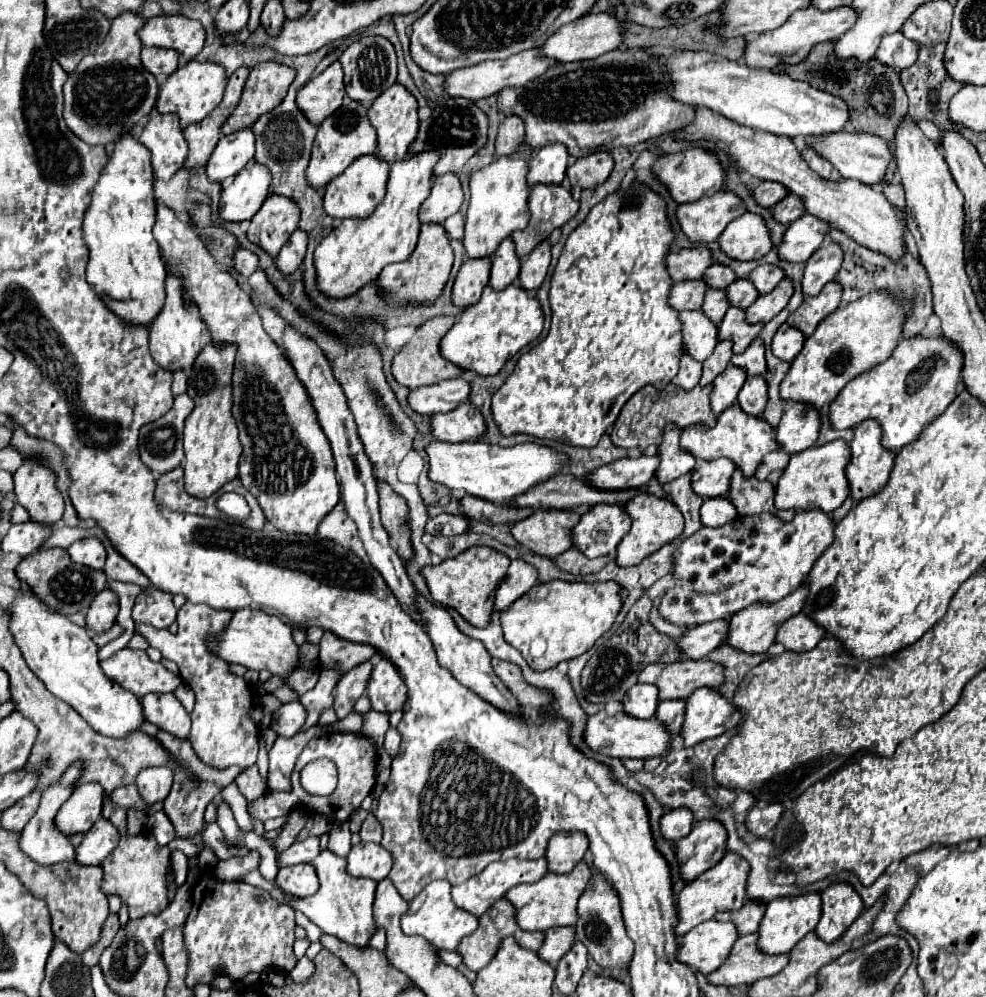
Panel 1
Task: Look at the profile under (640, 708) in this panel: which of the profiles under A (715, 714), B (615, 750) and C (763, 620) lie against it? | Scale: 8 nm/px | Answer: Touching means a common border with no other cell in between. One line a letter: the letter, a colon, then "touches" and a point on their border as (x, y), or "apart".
A: apart
B: touches (637, 717)
C: apart

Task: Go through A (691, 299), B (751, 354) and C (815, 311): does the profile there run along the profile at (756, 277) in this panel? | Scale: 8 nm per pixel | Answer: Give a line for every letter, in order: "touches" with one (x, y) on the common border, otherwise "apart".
A: apart
B: apart
C: apart

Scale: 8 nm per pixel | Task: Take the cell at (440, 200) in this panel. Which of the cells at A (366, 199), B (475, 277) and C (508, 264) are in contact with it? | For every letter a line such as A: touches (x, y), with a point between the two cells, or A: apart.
A: apart
B: apart
C: apart

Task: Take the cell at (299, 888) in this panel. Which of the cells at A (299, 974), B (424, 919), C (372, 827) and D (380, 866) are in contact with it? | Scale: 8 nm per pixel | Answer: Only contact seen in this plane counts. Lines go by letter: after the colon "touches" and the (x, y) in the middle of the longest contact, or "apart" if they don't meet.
A: apart
B: apart
C: apart
D: apart

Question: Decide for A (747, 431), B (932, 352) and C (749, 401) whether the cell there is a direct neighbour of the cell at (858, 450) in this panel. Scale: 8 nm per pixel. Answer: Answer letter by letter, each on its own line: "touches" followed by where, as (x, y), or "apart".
A: apart
B: touches (881, 432)
C: apart

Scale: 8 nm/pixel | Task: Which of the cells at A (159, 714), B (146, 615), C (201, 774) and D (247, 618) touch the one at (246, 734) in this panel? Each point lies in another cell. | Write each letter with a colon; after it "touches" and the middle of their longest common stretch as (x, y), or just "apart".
A: touches (190, 727)
B: touches (151, 625)
C: touches (210, 765)
D: touches (215, 632)

